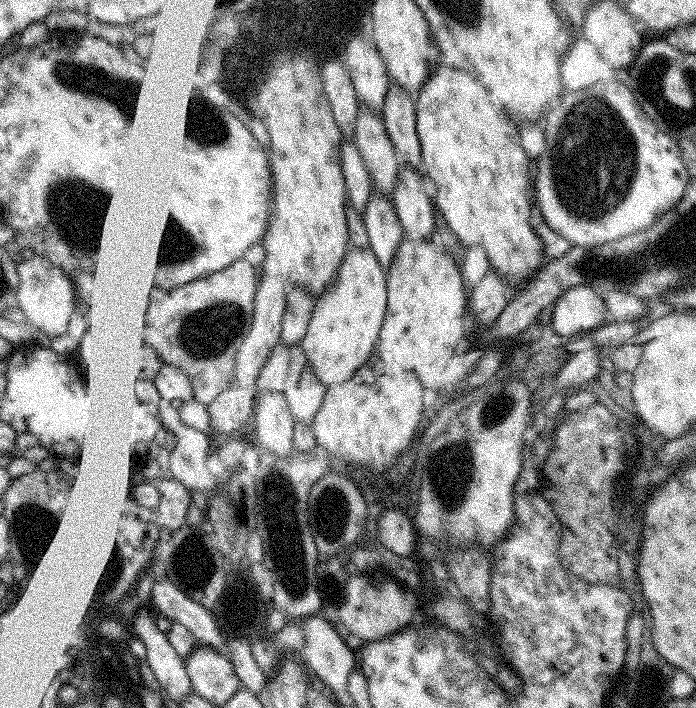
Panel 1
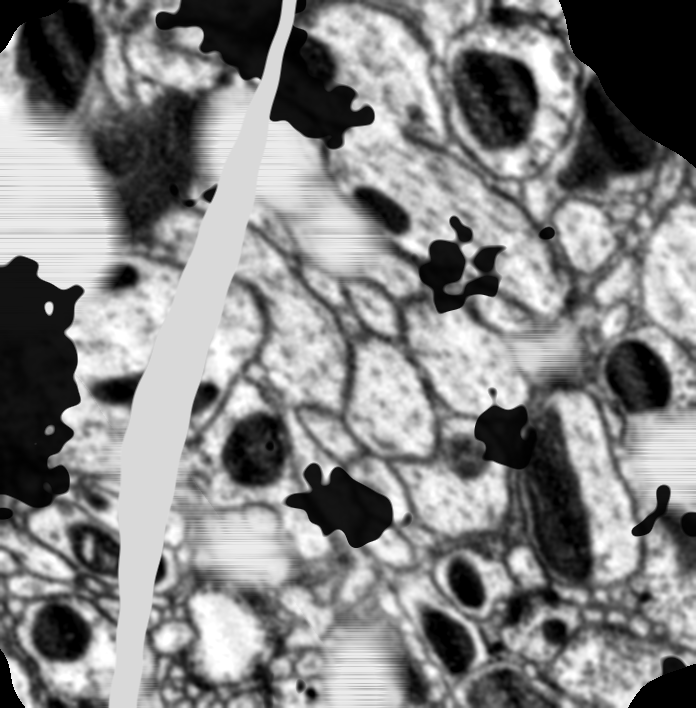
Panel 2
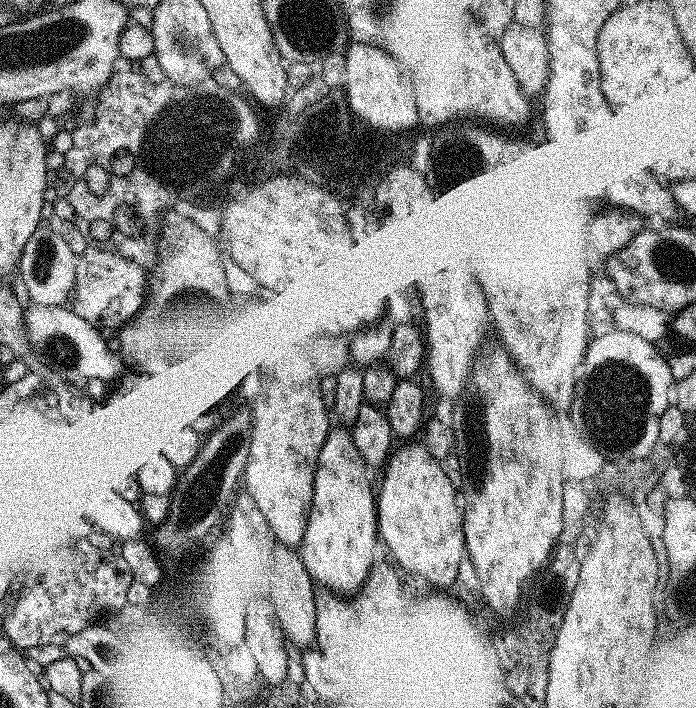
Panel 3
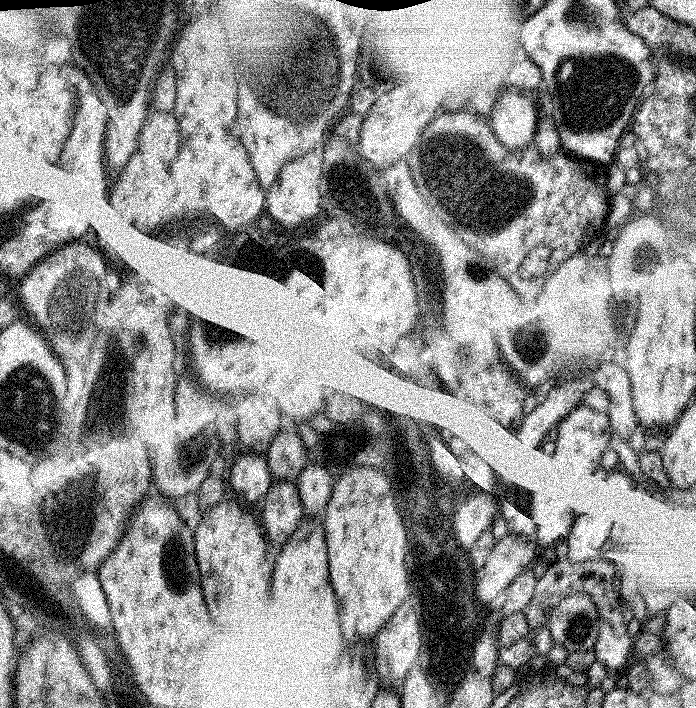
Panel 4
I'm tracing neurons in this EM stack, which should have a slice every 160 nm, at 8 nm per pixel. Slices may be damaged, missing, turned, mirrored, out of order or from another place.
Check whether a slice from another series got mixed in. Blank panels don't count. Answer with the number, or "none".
none

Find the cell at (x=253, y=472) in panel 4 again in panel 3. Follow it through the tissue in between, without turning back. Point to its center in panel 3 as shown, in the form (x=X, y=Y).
(x=404, y=410)

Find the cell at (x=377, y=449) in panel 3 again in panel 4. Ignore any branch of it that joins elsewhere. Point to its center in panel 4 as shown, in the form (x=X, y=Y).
(x=282, y=509)

